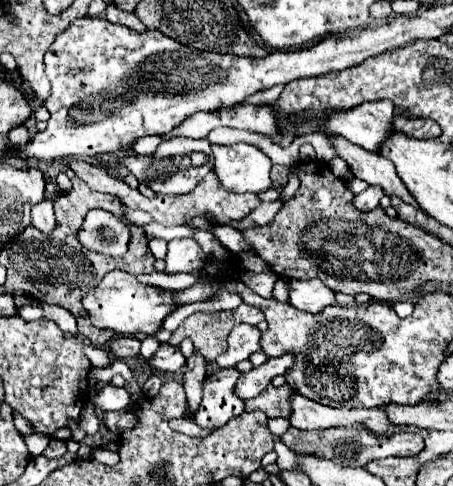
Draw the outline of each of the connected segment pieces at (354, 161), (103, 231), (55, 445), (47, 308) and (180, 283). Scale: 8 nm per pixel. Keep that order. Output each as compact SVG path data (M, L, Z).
M328 136L332 142L336 154L350 166L352 174L368 184L382 186L386 194L396 194L404 202L416 206L414 198L410 196L408 188L402 184L400 176L396 174L396 168L390 160L376 152L366 152L364 148L358 148L356 144L350 144L350 140L342 140L342 136Z
M94 208L86 214L78 240L82 246L106 254L106 256L124 256L130 242L130 226L116 218L112 212L102 208Z
M50 440L50 444L48 444L48 448L44 450L44 456L46 458L58 458L58 456L62 456L66 452L66 442L62 442L62 440Z
M30 300L30 304L32 306L40 306L42 312L44 312L44 318L54 320L64 332L72 332L72 334L76 332L76 320L74 320L74 316L68 310L64 310L60 306L46 304L46 302L36 302L36 300Z
M152 272L146 276L146 284L156 284L162 288L172 288L172 290L184 290L192 286L196 278L192 274L164 274L164 272Z

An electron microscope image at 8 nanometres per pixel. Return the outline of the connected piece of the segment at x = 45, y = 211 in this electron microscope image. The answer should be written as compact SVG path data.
M40 202L32 208L32 226L36 226L42 232L50 232L56 226L52 202Z

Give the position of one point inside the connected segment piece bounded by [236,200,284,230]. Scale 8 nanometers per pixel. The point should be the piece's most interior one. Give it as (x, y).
(266, 212)

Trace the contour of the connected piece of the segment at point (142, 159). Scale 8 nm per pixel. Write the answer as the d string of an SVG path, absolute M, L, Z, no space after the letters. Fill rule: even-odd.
M170 138L166 142L162 142L158 146L158 150L152 156L140 156L140 154L128 154L126 158L126 168L136 176L136 180L142 184L146 184L148 188L152 188L154 192L160 194L174 194L174 196L182 196L186 192L192 192L202 178L212 170L212 150L210 150L210 142L208 140L192 140L192 138ZM194 152L202 152L208 156L204 166L192 166L190 164L190 154Z

